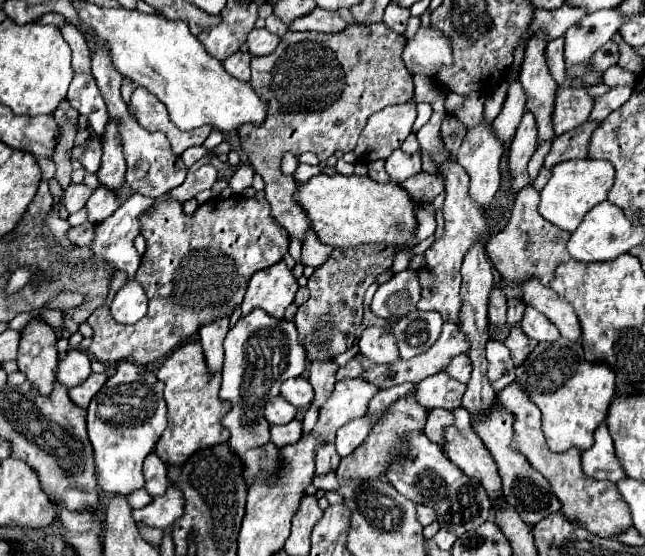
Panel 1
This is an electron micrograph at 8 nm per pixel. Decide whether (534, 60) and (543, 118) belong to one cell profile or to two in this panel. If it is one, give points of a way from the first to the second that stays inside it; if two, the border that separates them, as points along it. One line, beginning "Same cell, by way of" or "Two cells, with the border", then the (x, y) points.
Same cell, by way of (543, 72)

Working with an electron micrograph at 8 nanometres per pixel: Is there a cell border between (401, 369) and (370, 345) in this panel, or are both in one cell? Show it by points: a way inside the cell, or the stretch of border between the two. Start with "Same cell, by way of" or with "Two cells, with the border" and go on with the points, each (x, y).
Two cells, with the border (360, 351), (365, 357), (367, 357), (367, 359), (373, 360), (376, 364), (391, 364), (399, 359)

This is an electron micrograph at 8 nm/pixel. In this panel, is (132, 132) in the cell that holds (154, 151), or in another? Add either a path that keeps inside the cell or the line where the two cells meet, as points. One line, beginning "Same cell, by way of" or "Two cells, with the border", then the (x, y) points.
Same cell, by way of (145, 141)

